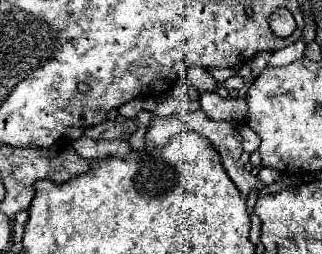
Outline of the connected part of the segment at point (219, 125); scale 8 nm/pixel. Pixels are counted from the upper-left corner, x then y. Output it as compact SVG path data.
M196 110L184 116L184 122L186 122L186 130L194 130L200 136L210 140L210 144L222 158L226 174L230 176L230 180L236 184L244 198L248 198L251 189L260 191L265 188L266 185L260 178L244 170L244 164L240 160L242 140L240 140L238 130L230 122L226 120L216 122L208 118L202 110Z

